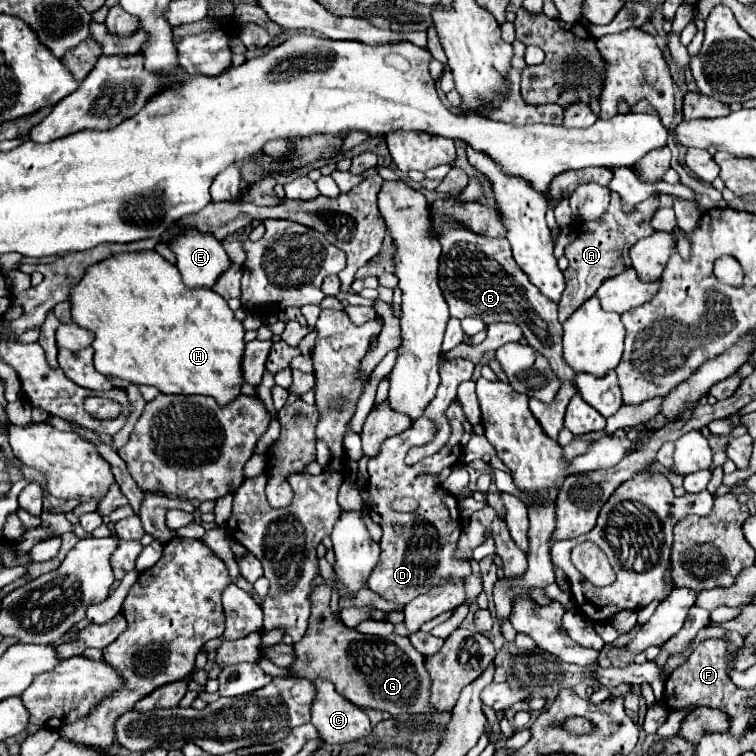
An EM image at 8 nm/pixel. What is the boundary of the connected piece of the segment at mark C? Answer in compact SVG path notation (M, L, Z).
M315 679L315 699L311 705L311 723L327 743L347 743L371 733L367 713L339 695L333 683Z

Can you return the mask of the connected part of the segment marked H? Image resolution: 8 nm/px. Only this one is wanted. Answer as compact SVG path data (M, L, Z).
M157 251L115 253L91 267L79 285L71 289L71 317L79 327L95 335L95 367L107 377L119 377L129 383L153 385L171 395L211 395L219 405L227 405L241 393L241 357L245 349L243 327L233 317L227 301L211 291L191 291L179 275L179 269Z

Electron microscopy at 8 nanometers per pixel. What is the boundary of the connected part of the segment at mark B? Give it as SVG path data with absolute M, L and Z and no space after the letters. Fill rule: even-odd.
M447 219L441 225L441 239L439 239L443 253L439 259L439 287L443 297L449 305L451 317L479 317L483 323L515 323L523 329L525 339L533 349L537 349L549 363L555 375L559 375L561 387L551 403L539 403L539 399L531 399L529 407L539 419L543 431L557 439L563 427L563 415L569 399L577 393L575 391L575 371L563 361L561 353L561 323L557 321L557 305L551 303L541 291L519 271L511 255L511 245L507 239L487 239L485 235L475 235L475 231L467 231L467 227L459 227L455 219Z

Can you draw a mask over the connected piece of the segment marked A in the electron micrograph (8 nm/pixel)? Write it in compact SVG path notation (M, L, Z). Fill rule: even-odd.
M611 193L611 203L609 203L609 209L603 213L603 217L589 221L589 223L579 223L581 229L577 233L577 239L565 247L565 257L569 259L569 267L563 271L567 289L563 291L563 299L559 301L559 321L561 323L573 311L577 311L589 297L593 297L605 279L619 275L623 269L631 267L629 249L639 239L649 237L653 233L651 217L657 211L657 207L659 207L659 199L651 197L647 201L641 201L627 213L621 207L619 193Z

